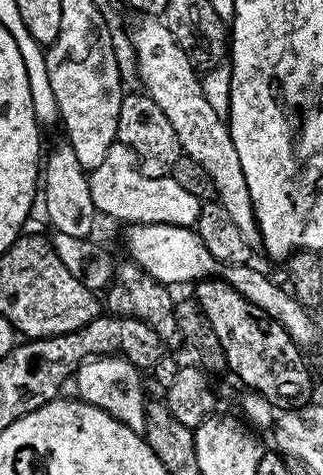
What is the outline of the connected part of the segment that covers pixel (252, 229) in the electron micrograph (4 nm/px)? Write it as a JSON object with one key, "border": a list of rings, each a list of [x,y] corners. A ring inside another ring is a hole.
{"border":[[[153,16],[142,19],[137,27],[132,27],[131,33],[144,93],[155,100],[155,104],[163,108],[163,116],[171,120],[171,128],[175,128],[175,136],[179,136],[182,155],[195,160],[195,164],[203,164],[207,176],[211,176],[211,184],[215,184],[216,201],[227,208],[227,216],[235,220],[247,244],[251,248],[260,247],[261,233],[251,204],[251,192],[247,188],[247,176],[243,176],[243,164],[239,160],[239,152],[235,152],[235,140],[231,140],[228,121],[207,104],[198,67],[194,66],[187,52],[179,48],[164,21]]]}

